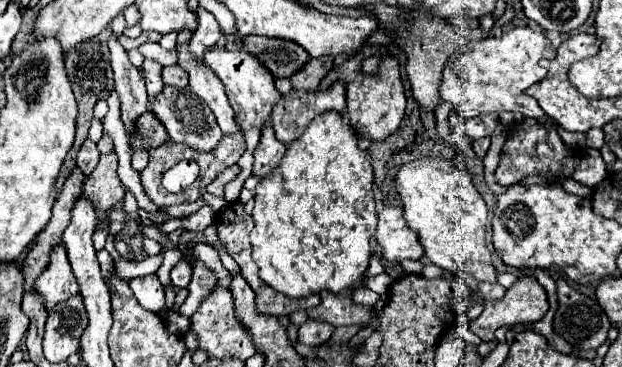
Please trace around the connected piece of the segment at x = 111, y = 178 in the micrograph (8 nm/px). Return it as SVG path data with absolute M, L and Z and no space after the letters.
M111 152L101 156L97 168L85 182L85 200L89 200L97 214L97 228L107 222L107 212L123 200L123 184L117 174L118 158Z

